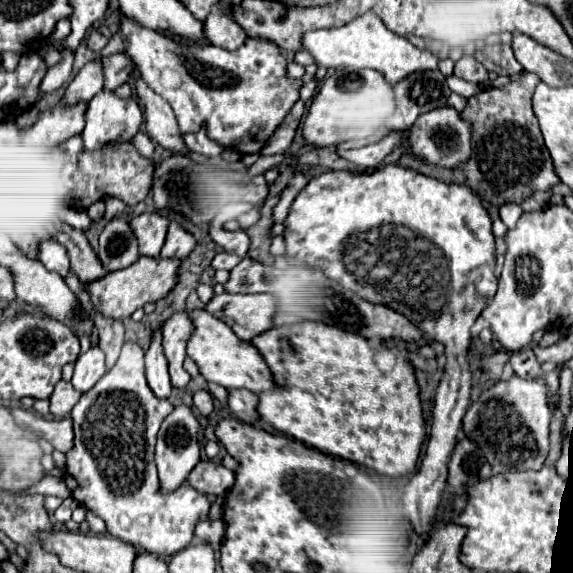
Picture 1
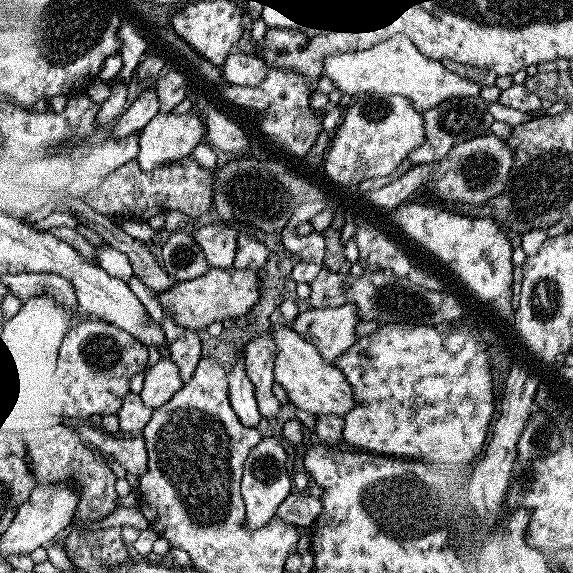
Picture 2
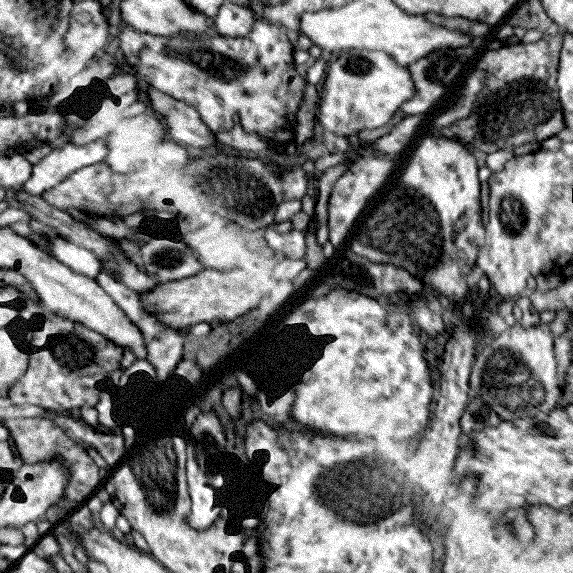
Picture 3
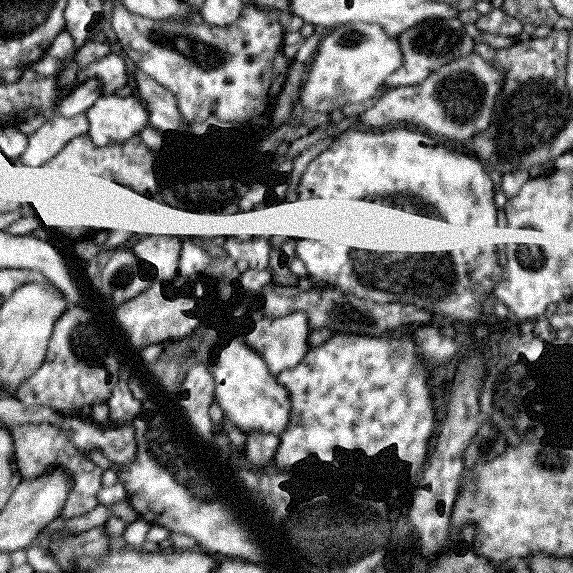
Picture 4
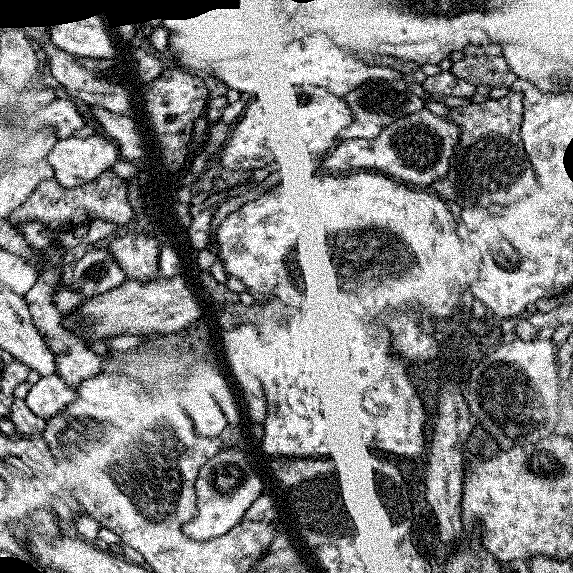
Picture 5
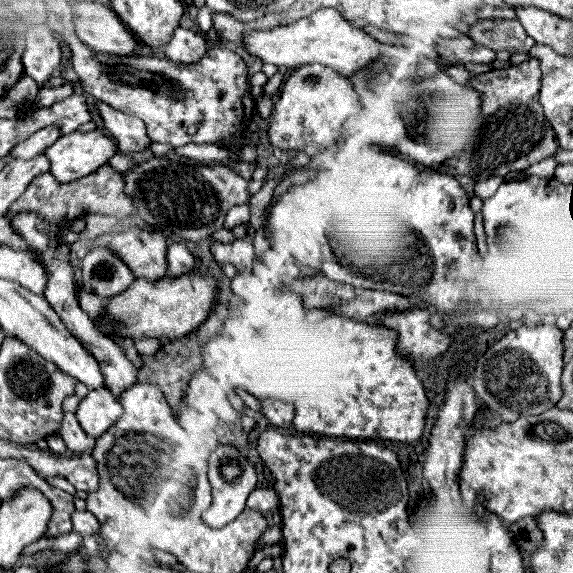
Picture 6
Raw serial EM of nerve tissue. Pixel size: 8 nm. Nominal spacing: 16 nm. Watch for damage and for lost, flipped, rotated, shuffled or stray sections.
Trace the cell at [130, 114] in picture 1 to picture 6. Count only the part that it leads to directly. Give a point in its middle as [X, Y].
[76, 156]

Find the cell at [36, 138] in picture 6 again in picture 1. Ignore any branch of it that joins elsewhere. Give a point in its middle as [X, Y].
[91, 80]

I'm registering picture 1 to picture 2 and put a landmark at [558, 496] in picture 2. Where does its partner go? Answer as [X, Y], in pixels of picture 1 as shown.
[490, 519]

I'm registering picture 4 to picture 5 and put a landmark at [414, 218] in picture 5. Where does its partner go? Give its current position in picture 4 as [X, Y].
[449, 186]

